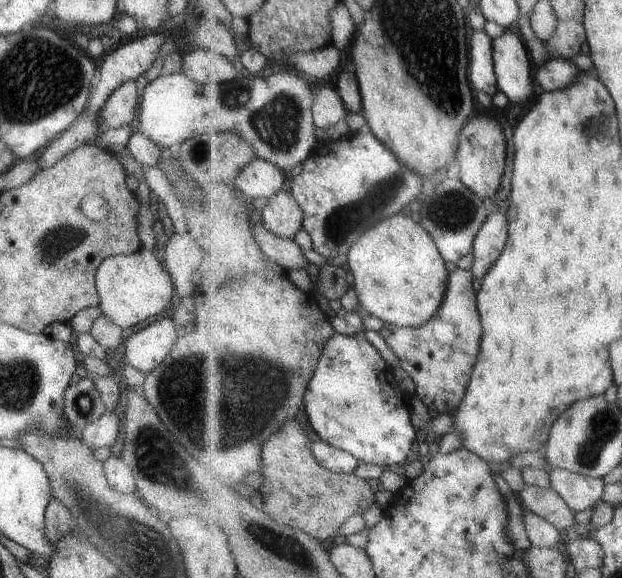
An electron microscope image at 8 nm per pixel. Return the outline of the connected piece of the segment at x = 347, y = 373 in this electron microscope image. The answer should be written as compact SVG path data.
M336 332L324 347L320 363L317 364L308 391L305 392L305 411L312 429L321 440L352 453L360 461L386 469L403 468L415 456L416 431L408 399L396 385L395 377L396 372L363 332L355 335Z

